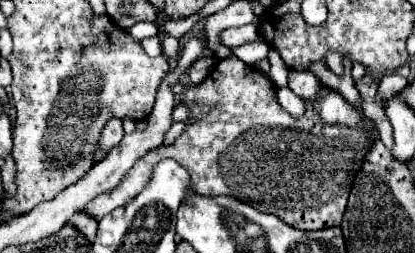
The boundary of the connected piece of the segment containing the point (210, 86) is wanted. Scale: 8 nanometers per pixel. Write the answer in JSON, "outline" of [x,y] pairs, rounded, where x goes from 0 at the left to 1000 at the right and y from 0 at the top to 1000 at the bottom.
{"outline":[[[569,225],[525,241],[482,336],[463,336],[439,368],[434,407],[458,431],[467,486],[414,573],[390,573],[337,621],[280,747],[227,779],[198,842],[241,874],[347,747],[376,644],[419,628],[458,684],[463,755],[477,771],[569,779],[617,834],[655,842],[728,913],[814,897],[824,881],[853,692],[867,676],[901,542],[867,526],[867,510],[781,486],[757,439],[757,399],[737,399],[728,462],[704,462],[675,423],[665,336],[651,304],[617,257],[578,249]]]}

